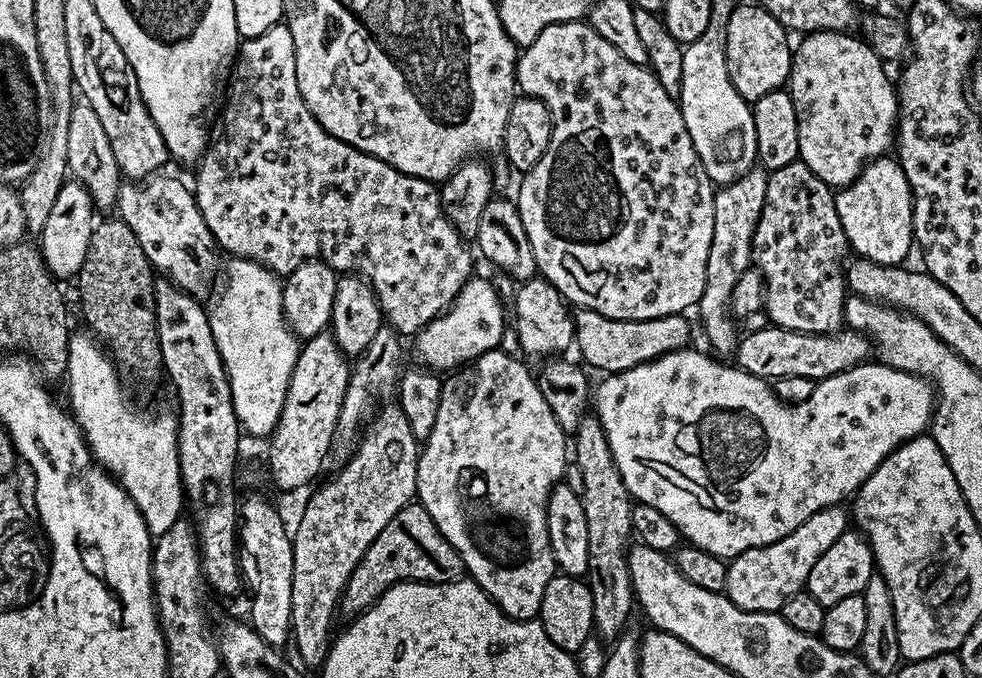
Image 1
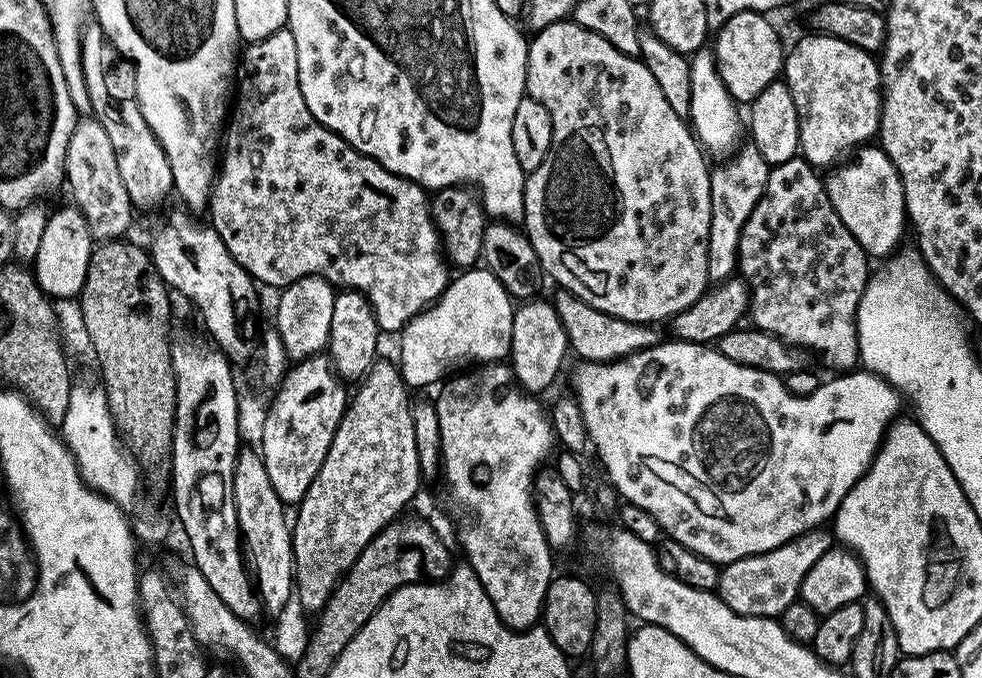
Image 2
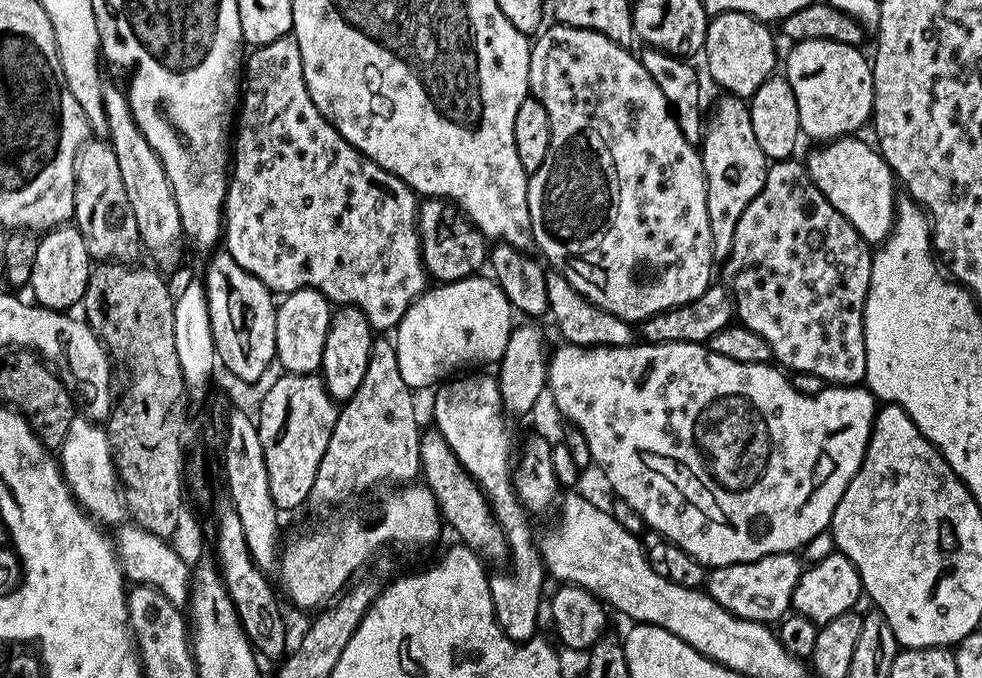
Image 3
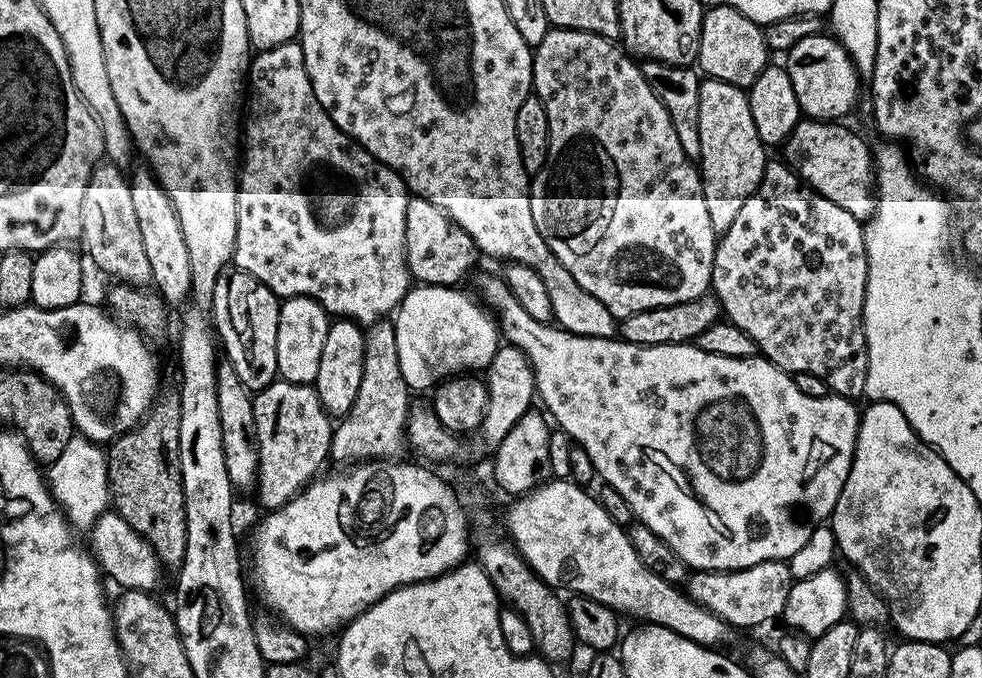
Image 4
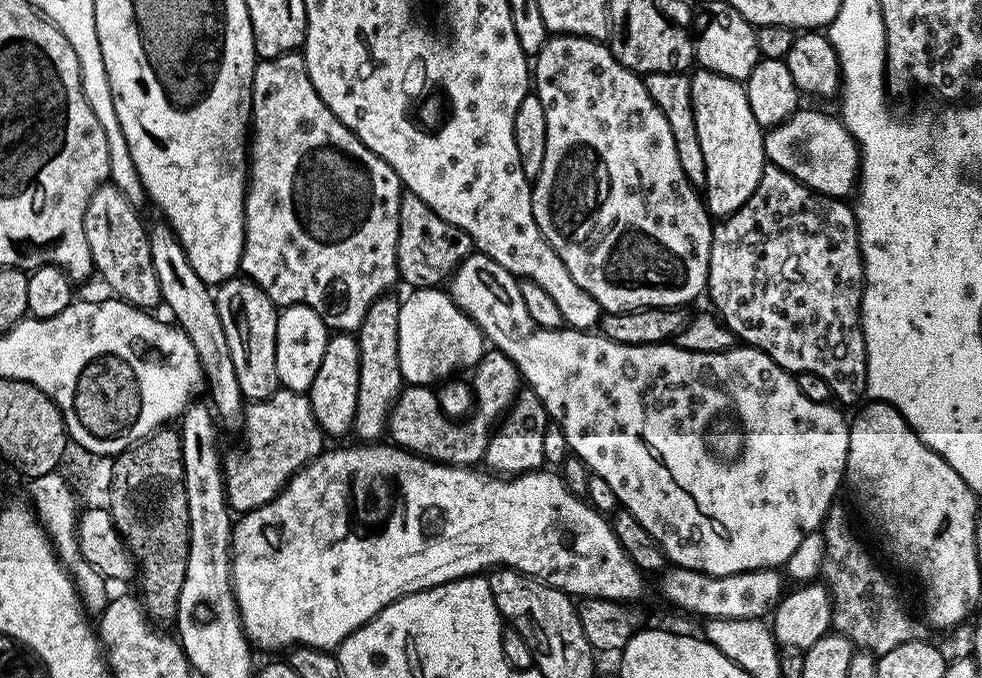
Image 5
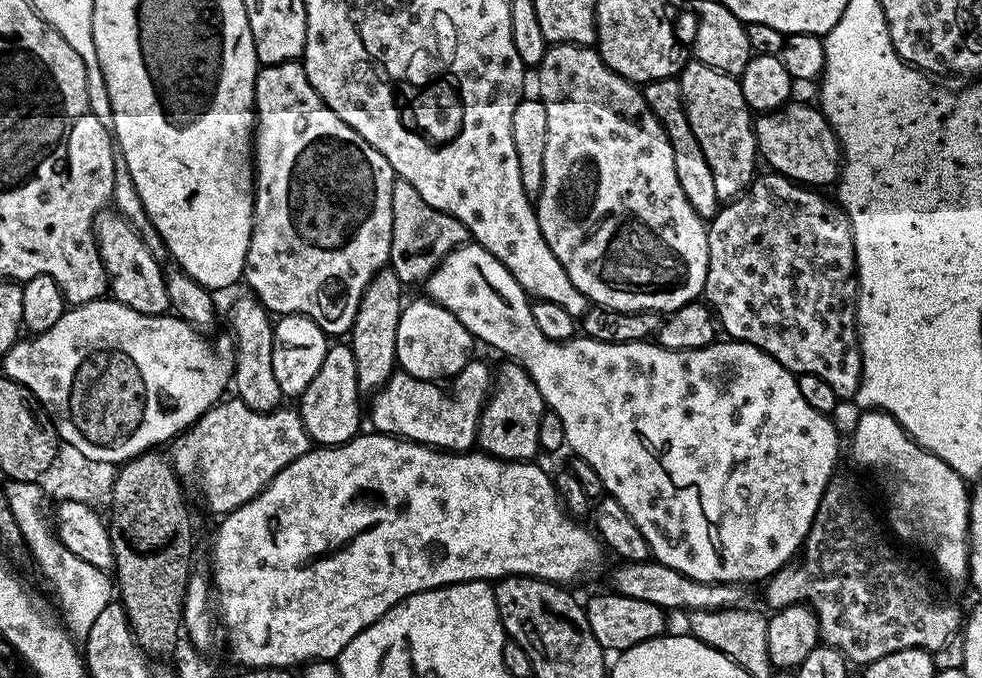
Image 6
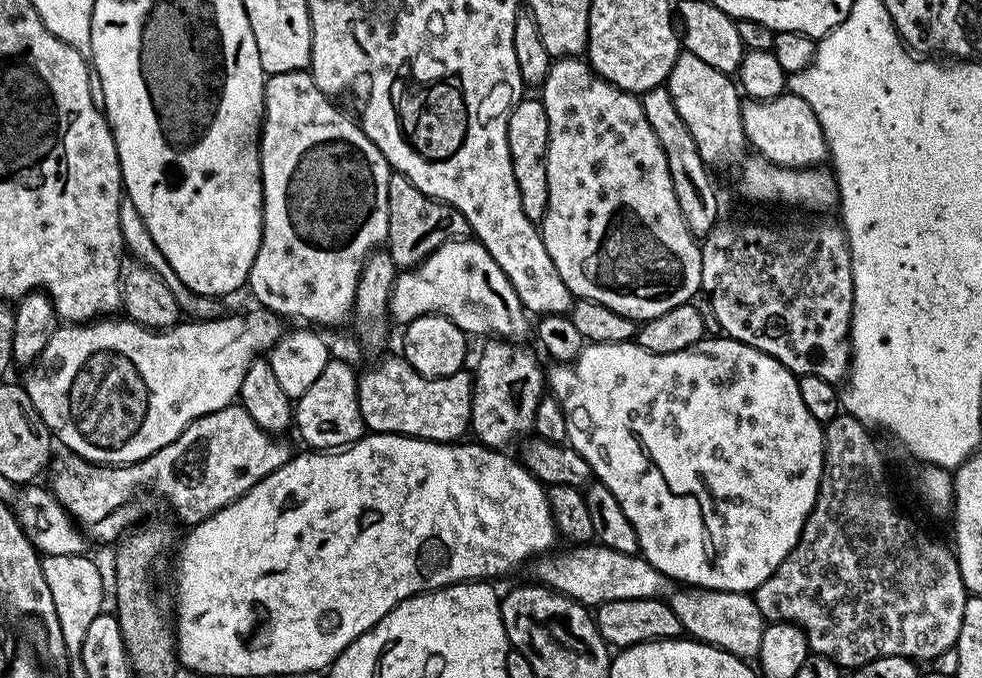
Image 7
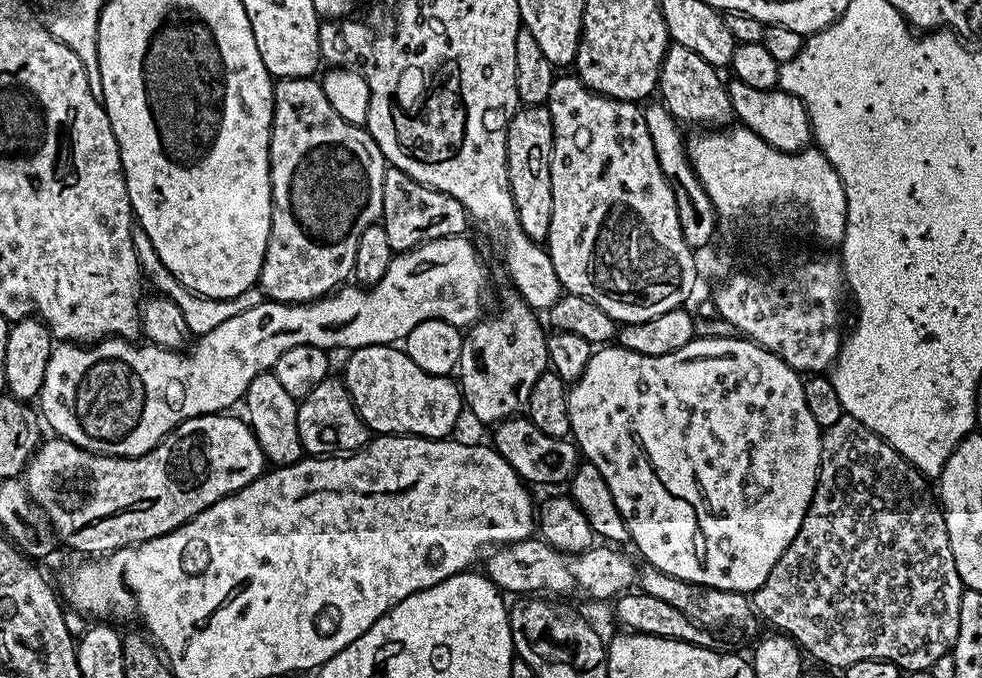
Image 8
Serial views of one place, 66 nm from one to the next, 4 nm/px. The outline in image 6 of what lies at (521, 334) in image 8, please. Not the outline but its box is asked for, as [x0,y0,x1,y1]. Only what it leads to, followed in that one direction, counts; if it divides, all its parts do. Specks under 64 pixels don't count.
[476,362,546,461]

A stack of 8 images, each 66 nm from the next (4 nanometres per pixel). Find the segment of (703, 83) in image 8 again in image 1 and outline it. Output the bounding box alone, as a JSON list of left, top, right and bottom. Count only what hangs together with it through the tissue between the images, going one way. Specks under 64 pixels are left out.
[698,166,768,358]

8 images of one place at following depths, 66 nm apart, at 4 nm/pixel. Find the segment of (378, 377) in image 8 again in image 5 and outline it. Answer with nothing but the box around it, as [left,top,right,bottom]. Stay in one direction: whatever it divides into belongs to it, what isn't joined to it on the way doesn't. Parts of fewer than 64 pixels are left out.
[386,350,522,468]

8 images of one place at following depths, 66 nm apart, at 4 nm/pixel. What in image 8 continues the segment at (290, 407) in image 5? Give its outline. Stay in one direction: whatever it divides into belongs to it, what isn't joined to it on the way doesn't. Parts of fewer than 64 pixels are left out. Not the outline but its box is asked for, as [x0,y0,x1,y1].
[22,414,266,554]

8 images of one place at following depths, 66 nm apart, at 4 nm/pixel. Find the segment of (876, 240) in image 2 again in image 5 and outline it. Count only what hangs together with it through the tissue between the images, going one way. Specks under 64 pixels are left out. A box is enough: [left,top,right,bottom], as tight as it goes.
[764,107,860,198]

